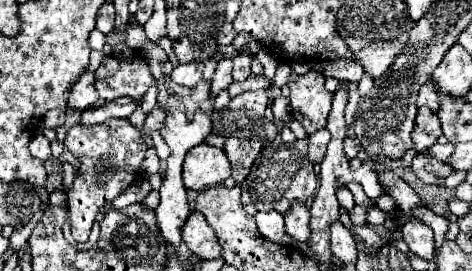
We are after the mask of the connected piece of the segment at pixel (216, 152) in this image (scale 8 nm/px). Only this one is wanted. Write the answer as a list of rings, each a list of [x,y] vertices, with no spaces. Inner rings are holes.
[[[206,143],[192,147],[184,159],[184,185],[186,189],[204,191],[220,185],[230,177],[230,161],[222,149]]]

